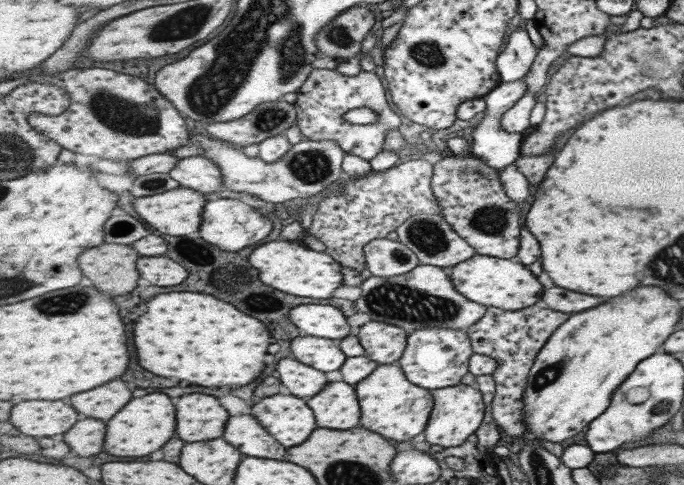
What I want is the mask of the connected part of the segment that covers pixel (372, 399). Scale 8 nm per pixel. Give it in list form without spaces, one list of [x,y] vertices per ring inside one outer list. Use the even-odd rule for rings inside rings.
[[[395,364],[379,366],[369,378],[359,382],[357,388],[359,388],[359,400],[363,404],[365,428],[371,428],[373,432],[379,432],[399,442],[413,440],[415,436],[425,432],[427,422],[430,422],[434,411],[434,393],[429,392],[428,388],[419,388],[411,384],[399,366]]]

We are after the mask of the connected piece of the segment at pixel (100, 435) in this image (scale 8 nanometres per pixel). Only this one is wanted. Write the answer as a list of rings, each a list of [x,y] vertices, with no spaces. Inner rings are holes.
[[[87,418],[75,424],[71,432],[67,432],[65,442],[79,454],[79,456],[95,456],[105,446],[105,432],[107,426],[103,420]]]

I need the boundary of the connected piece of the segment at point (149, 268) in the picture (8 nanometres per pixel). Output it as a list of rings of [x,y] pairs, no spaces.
[[[167,255],[142,256],[138,266],[143,278],[151,280],[155,286],[177,286],[189,278],[187,268]]]

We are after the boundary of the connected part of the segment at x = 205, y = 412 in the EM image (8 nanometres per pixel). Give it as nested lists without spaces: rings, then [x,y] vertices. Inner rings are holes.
[[[187,394],[179,398],[179,436],[187,442],[203,442],[223,436],[229,412],[219,398],[209,394]]]

